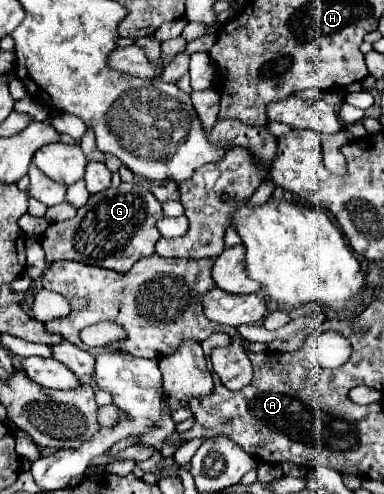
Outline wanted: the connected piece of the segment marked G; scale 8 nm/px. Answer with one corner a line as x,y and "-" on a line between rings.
120,184
116,190
108,188
94,194
88,204
78,208
78,214
72,220
52,222
40,236
40,244
48,264
74,260
126,272
136,260
154,254
154,244
160,238
156,220
162,216
162,206
146,184

